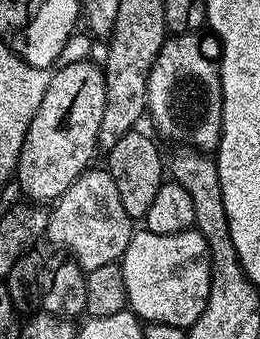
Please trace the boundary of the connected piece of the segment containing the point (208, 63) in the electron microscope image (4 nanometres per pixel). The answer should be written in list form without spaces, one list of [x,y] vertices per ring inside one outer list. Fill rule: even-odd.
[[[201,31],[196,32],[179,32],[171,35],[162,44],[160,54],[156,54],[156,62],[152,66],[150,71],[150,77],[148,78],[148,102],[146,107],[148,109],[149,119],[154,119],[158,123],[158,128],[162,132],[168,132],[172,136],[176,136],[178,141],[185,142],[187,145],[193,146],[199,150],[214,150],[217,149],[218,139],[222,133],[222,73],[220,71],[219,64],[219,49],[216,47],[216,40],[213,35],[205,34],[202,36]]]

